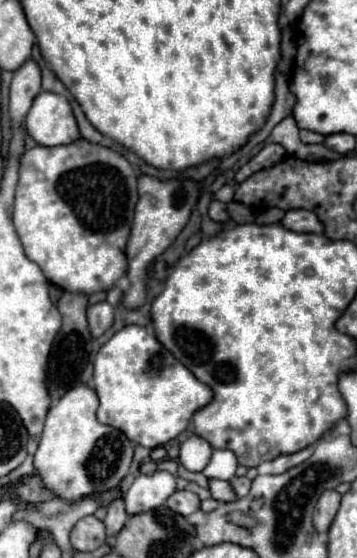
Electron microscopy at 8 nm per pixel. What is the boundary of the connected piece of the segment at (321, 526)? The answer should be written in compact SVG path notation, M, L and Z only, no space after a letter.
M326 490L314 510L314 526L318 532L328 532L330 524L334 522L334 516L340 508L340 494L336 490Z

